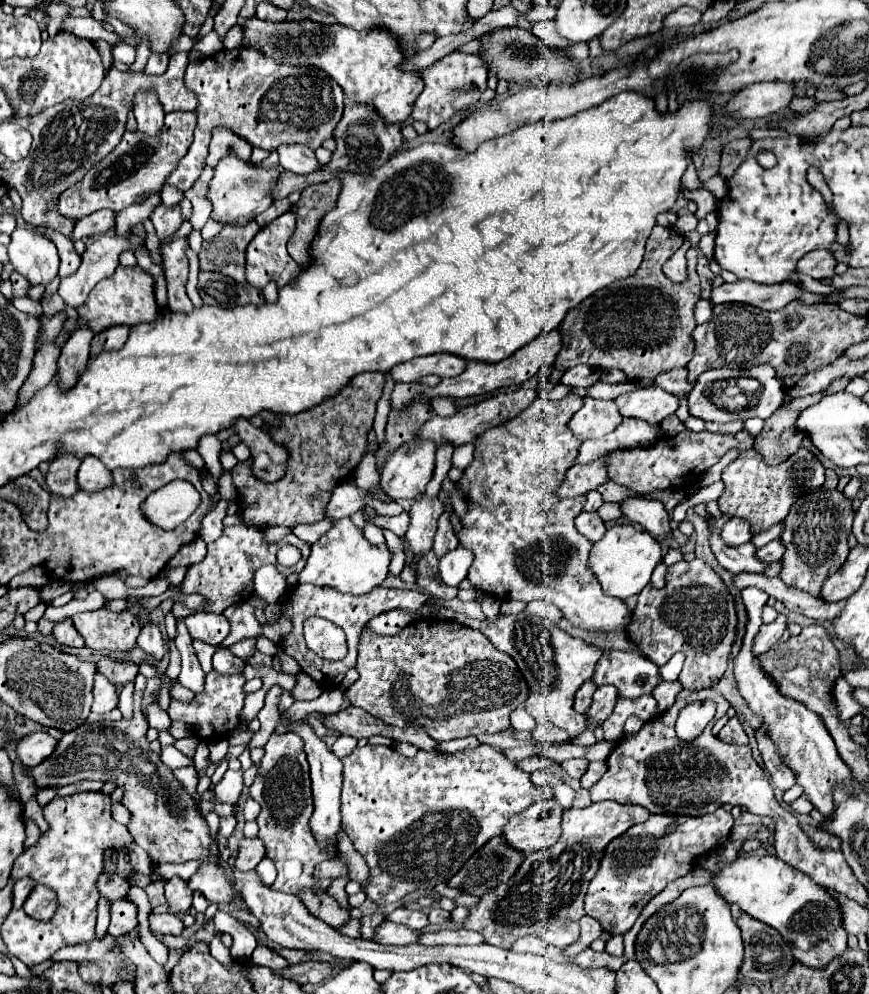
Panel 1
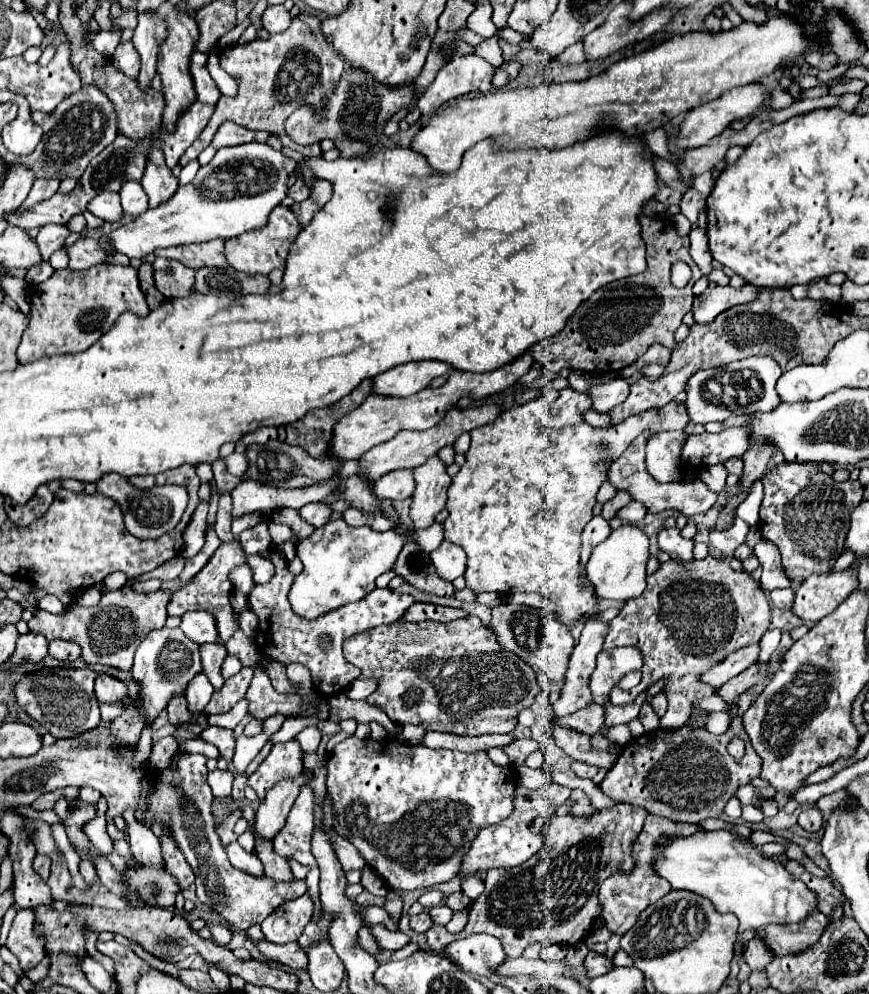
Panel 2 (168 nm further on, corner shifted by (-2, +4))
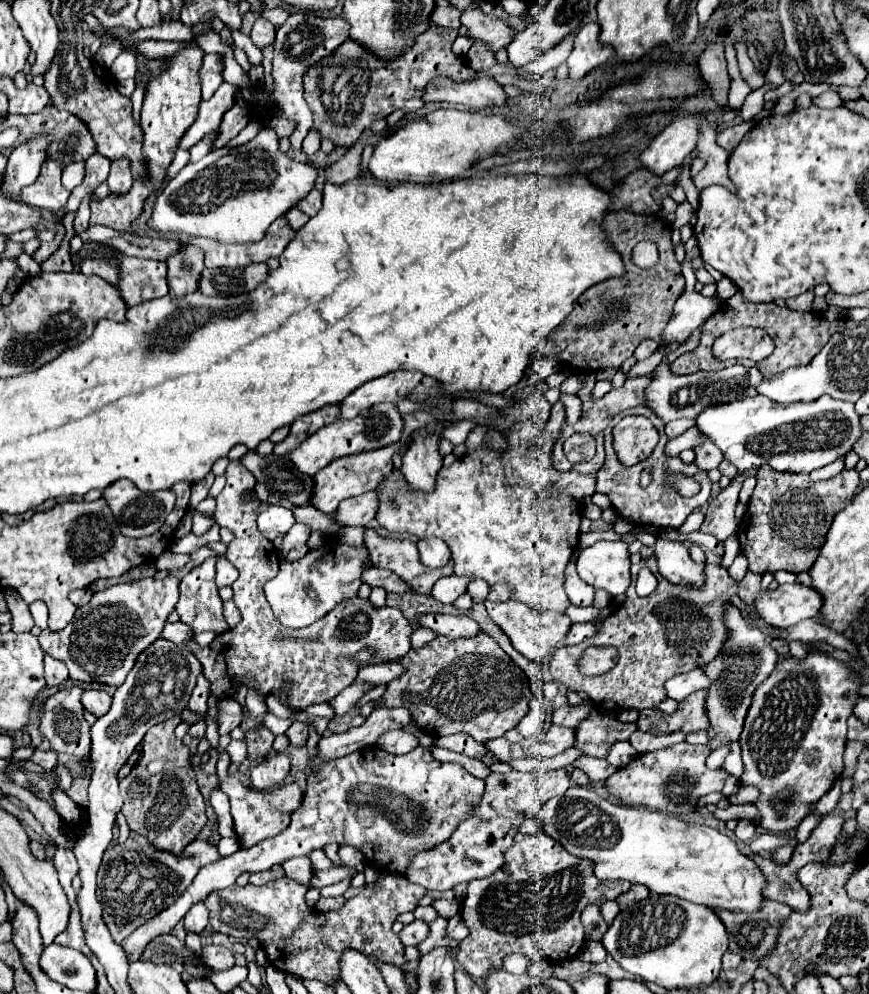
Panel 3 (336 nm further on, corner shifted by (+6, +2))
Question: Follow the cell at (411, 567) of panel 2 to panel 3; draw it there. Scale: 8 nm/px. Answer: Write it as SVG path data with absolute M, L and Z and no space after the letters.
M367 568L363 572L363 582L369 586L383 586L387 592L409 592L409 584L401 584L401 580L397 580L397 576L393 576L393 572L385 570L385 568Z

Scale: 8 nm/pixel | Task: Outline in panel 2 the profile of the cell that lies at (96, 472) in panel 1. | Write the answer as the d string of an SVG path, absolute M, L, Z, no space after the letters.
M109 474L101 478L101 482L97 482L97 490L121 506L127 532L139 540L159 538L171 532L179 524L187 506L187 490L183 486L155 486L151 490L139 490L139 488L135 490L135 486L125 476L119 474Z

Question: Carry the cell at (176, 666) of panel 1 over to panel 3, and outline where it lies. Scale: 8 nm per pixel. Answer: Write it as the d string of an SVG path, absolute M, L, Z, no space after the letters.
M173 716L167 722L149 728L143 740L143 758L133 766L129 776L119 782L125 800L121 812L125 814L129 828L147 836L155 848L173 852L175 856L185 844L197 838L199 830L207 824L207 804L195 782L195 772L189 766L189 748L173 734L179 722L179 716Z

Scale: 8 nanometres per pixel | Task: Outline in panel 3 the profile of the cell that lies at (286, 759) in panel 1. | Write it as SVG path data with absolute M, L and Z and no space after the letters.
M275 754L263 762L259 762L251 770L251 786L255 790L267 790L283 782L283 778L289 774L289 758L287 754Z

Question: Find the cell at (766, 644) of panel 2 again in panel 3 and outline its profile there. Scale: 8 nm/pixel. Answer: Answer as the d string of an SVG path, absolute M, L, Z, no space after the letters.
M727 743L722 745L718 749L711 752L711 754L707 757L706 764L709 769L715 770L721 768L725 757L727 756L730 749L730 744Z

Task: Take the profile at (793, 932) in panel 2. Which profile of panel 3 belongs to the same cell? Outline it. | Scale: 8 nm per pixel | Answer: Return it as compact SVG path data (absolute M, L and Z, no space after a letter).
M765 900L763 908L755 914L741 914L741 912L725 912L725 910L717 910L719 918L723 920L727 934L729 934L729 950L739 954L743 960L759 960L763 958L769 950L775 948L777 944L777 936L781 930L781 924L793 914L793 908L789 908L787 904L781 902L773 902L773 900Z

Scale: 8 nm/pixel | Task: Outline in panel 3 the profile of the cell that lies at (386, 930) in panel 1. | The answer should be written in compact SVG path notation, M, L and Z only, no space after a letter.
M517 834L513 848L505 856L505 866L499 868L493 876L471 880L469 894L463 902L463 922L469 928L469 936L459 942L455 948L455 960L461 968L465 968L473 978L485 976L489 966L501 966L503 956L521 952L531 960L565 960L575 958L585 942L583 924L579 922L581 910L587 904L601 906L607 900L615 900L619 894L629 890L629 882L625 880L597 880L593 876L593 864L589 860L581 860L573 854L567 854L555 840L549 840L545 834Z

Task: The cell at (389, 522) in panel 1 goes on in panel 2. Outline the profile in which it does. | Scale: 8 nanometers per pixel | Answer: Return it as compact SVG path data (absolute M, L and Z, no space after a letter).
M347 508L341 516L349 526L363 526L365 524L365 514L361 514L359 510L353 510L353 508Z

